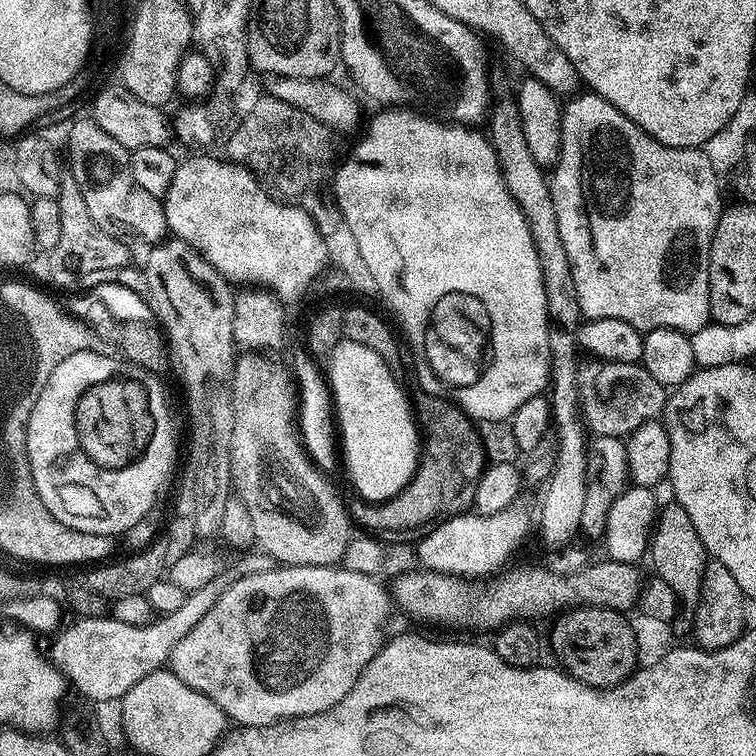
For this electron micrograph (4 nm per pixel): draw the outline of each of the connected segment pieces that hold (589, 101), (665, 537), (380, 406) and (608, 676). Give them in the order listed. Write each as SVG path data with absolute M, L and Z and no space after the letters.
M577 94L563 105L560 114L560 161L554 165L554 171L550 176L550 187L552 190L552 201L554 202L554 214L558 218L558 234L562 234L562 246L566 246L566 258L570 258L570 266L574 274L574 290L578 290L578 306L580 307L580 315L584 320L597 320L598 318L618 318L622 322L630 322L630 326L634 326L641 334L654 330L655 328L677 328L679 332L687 332L689 334L701 330L710 322L708 311L710 310L710 294L708 293L708 283L710 282L710 246L714 238L714 230L718 226L718 218L722 211L722 203L720 204L720 182L721 179L711 168L709 159L704 151L700 148L671 148L662 142L658 142L650 134L646 134L637 126L630 118L626 118L626 114L622 114L614 106L610 106L610 102L606 102L601 96L595 94Z
M675 502L659 509L656 527L652 530L650 541L650 561L655 579L666 582L676 595L676 620L695 621L696 607L700 601L700 591L704 581L704 571L709 562L708 551L702 546L702 538L698 538L698 530L694 530L694 522L690 522L690 514L682 510Z
M347 339L334 346L332 355L326 360L326 376L330 381L335 415L338 417L338 432L342 437L342 460L348 463L351 487L360 493L361 500L379 502L398 494L416 473L416 461L420 459L422 447L418 435L418 424L414 419L414 408L404 397L401 381L392 377L386 362L367 346Z
M577 608L568 610L555 621L552 628L552 648L556 651L559 667L576 680L592 688L613 688L628 679L638 667L634 630L628 624L628 616L609 608Z

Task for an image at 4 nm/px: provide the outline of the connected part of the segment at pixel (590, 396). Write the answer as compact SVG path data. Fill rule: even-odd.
M599 360L581 363L576 384L580 388L580 410L589 433L627 438L638 426L657 419L666 399L664 385L654 382L643 364L631 360Z

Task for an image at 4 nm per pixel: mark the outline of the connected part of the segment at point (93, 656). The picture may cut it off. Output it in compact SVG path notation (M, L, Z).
M248 550L241 556L244 557L237 564L220 568L204 586L188 593L188 600L179 610L174 610L174 614L160 616L146 626L129 626L126 622L112 619L111 615L77 619L77 624L70 625L68 629L65 627L55 637L55 663L86 699L123 700L130 686L138 686L146 674L159 672L169 663L174 646L182 642L182 638L186 638L186 634L190 634L190 630L194 630L202 618L206 618L210 606L214 606L214 602L218 602L218 598L222 598L222 594L226 594L234 582L252 574L274 570L278 566L273 556L259 550Z

